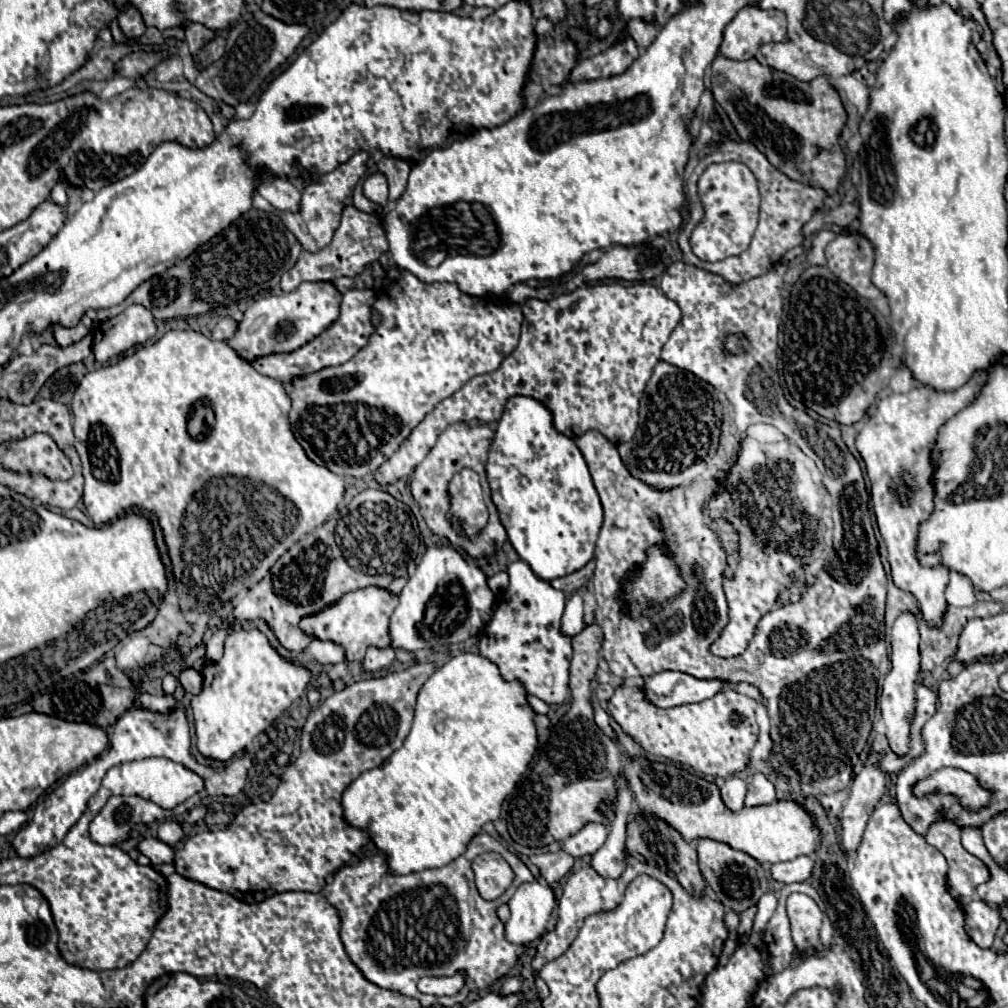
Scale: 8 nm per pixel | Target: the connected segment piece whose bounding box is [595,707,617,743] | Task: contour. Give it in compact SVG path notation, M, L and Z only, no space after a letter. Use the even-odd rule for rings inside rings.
M599 707L599 711L595 711L595 723L599 725L599 729L601 729L607 737L611 737L611 739L617 743L617 733L615 733L615 729L611 727L609 721L611 721L611 717L607 715L607 711Z

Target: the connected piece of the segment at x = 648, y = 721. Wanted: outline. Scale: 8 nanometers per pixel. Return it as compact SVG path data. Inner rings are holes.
M621 683L615 689L615 695L607 703L609 715L623 727L627 735L631 735L647 753L667 757L669 761L691 765L697 773L729 777L737 771L747 769L749 751L757 741L757 721L755 721L757 701L737 693L735 689L721 691L715 696L695 703L695 705L679 705L671 709L661 709L649 699L645 699L645 691L641 685ZM731 713L741 713L745 719L739 725L731 725Z

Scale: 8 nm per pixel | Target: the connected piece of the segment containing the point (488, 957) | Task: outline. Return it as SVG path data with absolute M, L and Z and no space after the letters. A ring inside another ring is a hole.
M479 833L469 843L467 851L445 867L391 875L385 855L377 853L357 865L341 867L323 887L321 895L337 909L343 947L367 981L381 989L413 997L421 1007L431 1007L435 1003L453 1007L463 1003L471 991L489 989L497 979L505 977L525 953L523 945L513 945L505 939L497 907L507 903L521 883L533 879L533 873L519 857L487 833ZM485 851L501 853L515 871L513 885L495 901L483 901L473 881L471 861ZM455 973L465 973L465 985L451 997L423 995L417 989L421 977L449 977Z

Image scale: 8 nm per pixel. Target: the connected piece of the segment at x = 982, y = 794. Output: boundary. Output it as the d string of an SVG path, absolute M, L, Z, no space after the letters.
M941 769L933 773L929 779L923 779L915 785L915 795L927 795L931 791L941 791L955 795L961 805L977 811L979 807L985 807L989 803L989 791L983 789L977 779L971 773L965 773L961 769Z

